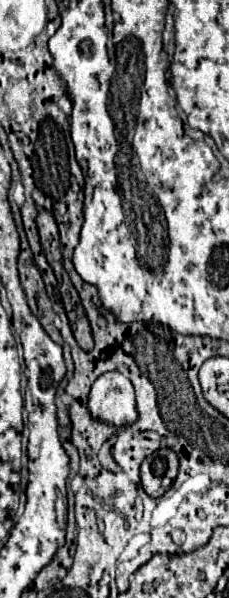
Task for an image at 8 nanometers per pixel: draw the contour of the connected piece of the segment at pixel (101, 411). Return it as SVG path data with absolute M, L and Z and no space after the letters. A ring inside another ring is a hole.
M105 372L103 376L99 376L91 388L91 394L89 394L89 410L95 418L103 420L103 422L109 422L109 424L117 424L117 426L123 426L123 424L131 424L137 420L137 410L135 410L135 392L133 392L133 386L131 382L119 374L119 372ZM99 384L105 386L105 390L101 392L99 390Z

